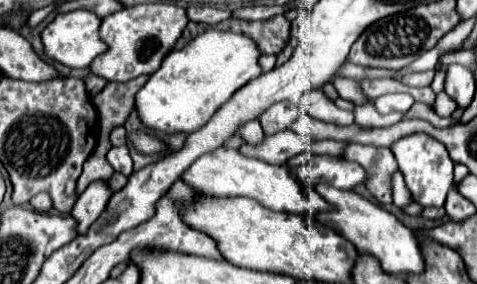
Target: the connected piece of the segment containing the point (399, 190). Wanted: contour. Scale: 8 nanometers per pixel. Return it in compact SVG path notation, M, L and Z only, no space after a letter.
M397 171L397 173L393 175L393 203L403 209L403 207L407 207L411 201L413 201L413 199L411 199L411 193L409 193L409 189L407 189L407 185L405 185L405 181L403 181L403 177L401 177L401 173Z

